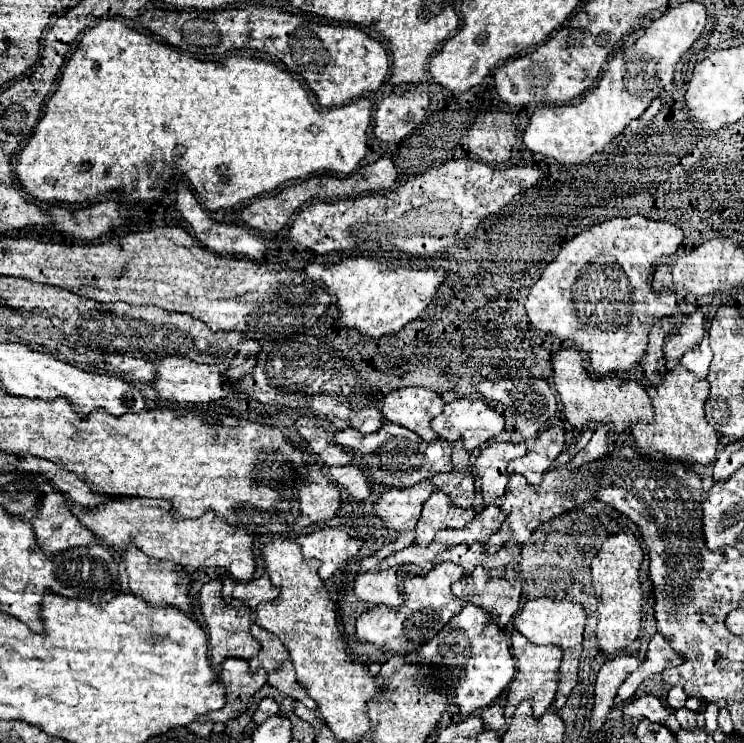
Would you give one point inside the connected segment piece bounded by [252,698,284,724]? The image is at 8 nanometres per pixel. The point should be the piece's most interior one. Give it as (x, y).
(268, 707)

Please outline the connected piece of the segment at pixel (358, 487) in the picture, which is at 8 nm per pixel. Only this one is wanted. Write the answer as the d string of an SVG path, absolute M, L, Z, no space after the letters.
M356 464L332 468L330 478L356 500L366 500L372 494L372 482L362 474L362 470Z

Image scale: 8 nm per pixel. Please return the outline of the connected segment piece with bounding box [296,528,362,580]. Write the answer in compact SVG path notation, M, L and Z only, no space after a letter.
M320 528L312 534L298 536L296 542L300 544L306 558L322 560L318 570L322 580L328 580L346 560L356 556L362 546L360 540L350 538L338 528Z

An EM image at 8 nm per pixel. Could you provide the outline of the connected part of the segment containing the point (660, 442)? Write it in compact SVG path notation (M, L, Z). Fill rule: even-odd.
M676 366L668 372L668 376L664 376L660 380L660 386L656 386L656 392L652 396L652 404L654 404L654 420L652 424L648 422L636 422L632 426L632 436L636 440L636 444L640 446L640 450L644 452L662 452L668 458L682 462L686 466L692 466L696 462L700 462L702 466L708 466L714 462L716 458L716 444L718 444L718 434L716 430L708 424L708 420L704 418L704 402L708 398L708 382L696 378L692 372L684 370L684 366Z

